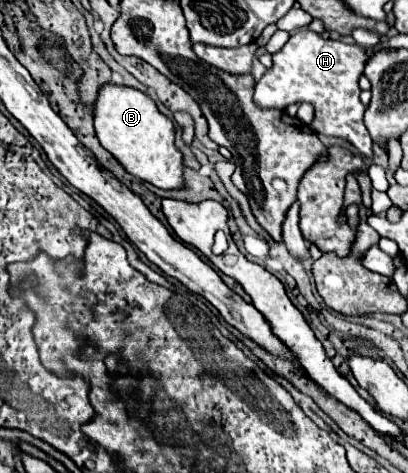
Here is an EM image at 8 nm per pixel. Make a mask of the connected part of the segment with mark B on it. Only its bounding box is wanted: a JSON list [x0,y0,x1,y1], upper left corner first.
[95,85,183,189]

